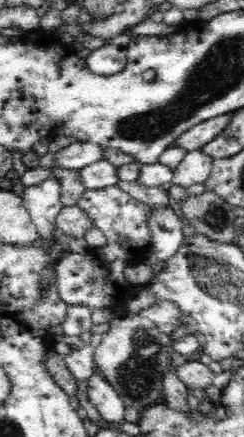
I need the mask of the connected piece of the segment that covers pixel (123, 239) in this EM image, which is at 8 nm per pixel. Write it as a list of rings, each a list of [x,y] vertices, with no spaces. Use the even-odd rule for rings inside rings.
[[[117,185],[86,190],[77,205],[93,219],[95,228],[103,232],[106,245],[97,249],[89,248],[85,254],[71,254],[61,258],[54,266],[57,292],[67,304],[87,305],[91,310],[105,307],[112,312],[113,317],[119,317],[127,312],[125,300],[141,288],[125,280],[124,270],[125,267],[148,261],[152,237],[148,227],[151,206],[130,197]]]

